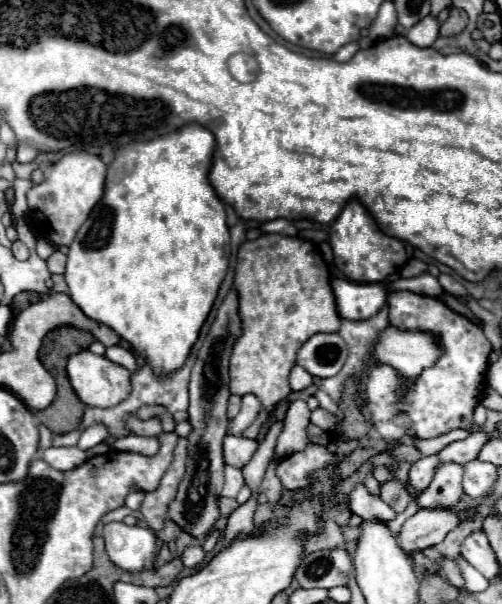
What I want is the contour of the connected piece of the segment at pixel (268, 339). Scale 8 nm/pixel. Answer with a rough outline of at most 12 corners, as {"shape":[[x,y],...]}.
{"shape":[[308,239],[240,245],[230,393],[268,413],[300,345],[340,329]]}

